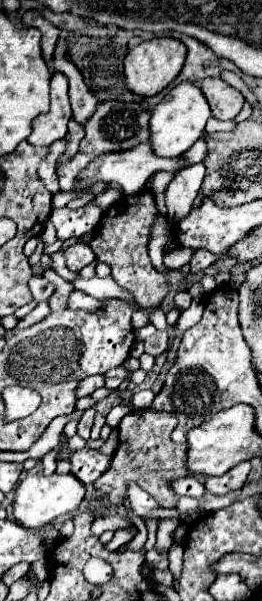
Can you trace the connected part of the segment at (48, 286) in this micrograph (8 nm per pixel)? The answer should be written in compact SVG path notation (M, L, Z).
M44 276L42 278L30 278L28 280L28 288L30 288L30 292L32 292L32 296L34 296L34 300L36 302L48 302L48 298L54 294L54 285Z

